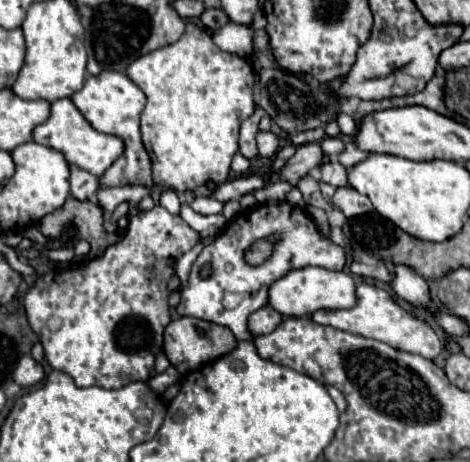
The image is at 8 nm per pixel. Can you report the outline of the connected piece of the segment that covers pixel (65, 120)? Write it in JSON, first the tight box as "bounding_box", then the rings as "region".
{"bounding_box":[34,98,124,176],"region":[[[62,98],[56,100],[52,104],[52,112],[50,118],[34,128],[34,142],[38,144],[46,144],[48,148],[54,148],[58,152],[62,152],[66,156],[68,164],[74,164],[94,176],[102,176],[116,158],[122,156],[124,152],[124,142],[120,136],[112,136],[112,134],[102,134],[98,130],[94,130],[90,126],[90,122],[80,114],[80,110],[74,106],[74,102],[70,98]]]}

